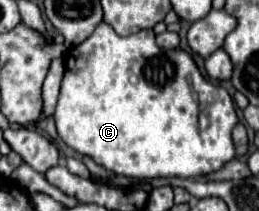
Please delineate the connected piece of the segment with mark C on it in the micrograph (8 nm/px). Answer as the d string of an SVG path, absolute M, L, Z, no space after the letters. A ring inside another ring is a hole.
M102 21L84 43L70 49L54 119L60 139L70 149L116 175L132 179L198 177L218 171L236 155L232 129L238 123L238 115L232 97L224 87L202 77L190 53L182 49L160 49L152 29L120 37ZM132 75L138 77L138 83L132 83Z

